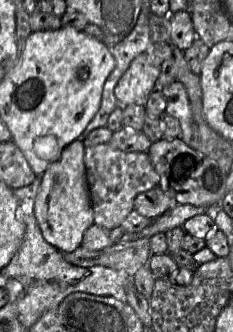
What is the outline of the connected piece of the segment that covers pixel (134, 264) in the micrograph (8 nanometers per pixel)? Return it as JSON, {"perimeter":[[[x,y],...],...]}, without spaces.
{"perimeter":[[[142,231],[137,233],[135,238],[128,242],[113,244],[101,250],[91,251],[82,246],[76,248],[72,252],[67,252],[62,255],[65,262],[78,267],[103,266],[106,268],[125,271],[129,276],[132,276],[141,267],[147,265],[152,253],[150,251],[149,238],[142,234]]]}

